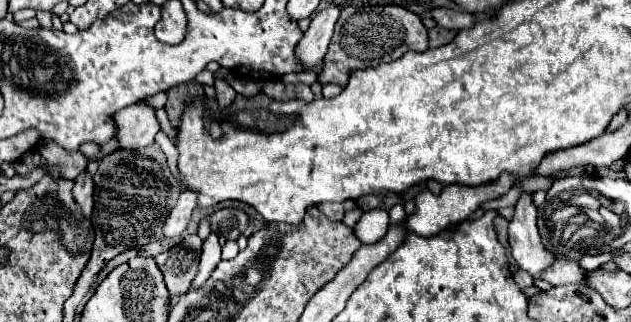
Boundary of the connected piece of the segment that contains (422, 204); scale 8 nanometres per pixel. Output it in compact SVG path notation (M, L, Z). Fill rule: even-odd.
M501 176L499 182L495 184L487 184L487 186L479 186L479 188L467 188L467 186L459 186L459 184L451 184L451 186L445 186L443 192L439 196L433 196L429 190L423 190L415 204L417 204L417 212L413 216L407 218L407 226L413 228L415 234L419 236L435 236L437 232L445 230L449 224L457 224L457 222L463 222L465 218L469 218L483 202L487 200L493 200L501 194L505 194L509 188L513 186L513 178L511 176Z

